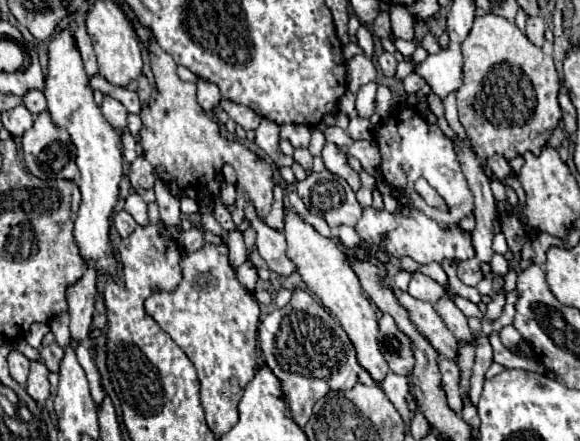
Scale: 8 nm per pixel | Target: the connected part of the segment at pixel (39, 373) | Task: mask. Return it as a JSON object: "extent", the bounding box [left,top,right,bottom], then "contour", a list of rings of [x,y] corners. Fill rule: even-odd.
{"extent":[27,362,51,404],"contour":[[[31,362],[31,372],[29,372],[29,380],[27,380],[27,394],[39,404],[43,404],[51,392],[51,384],[49,384],[47,376],[49,376],[49,370],[45,364]]]}

